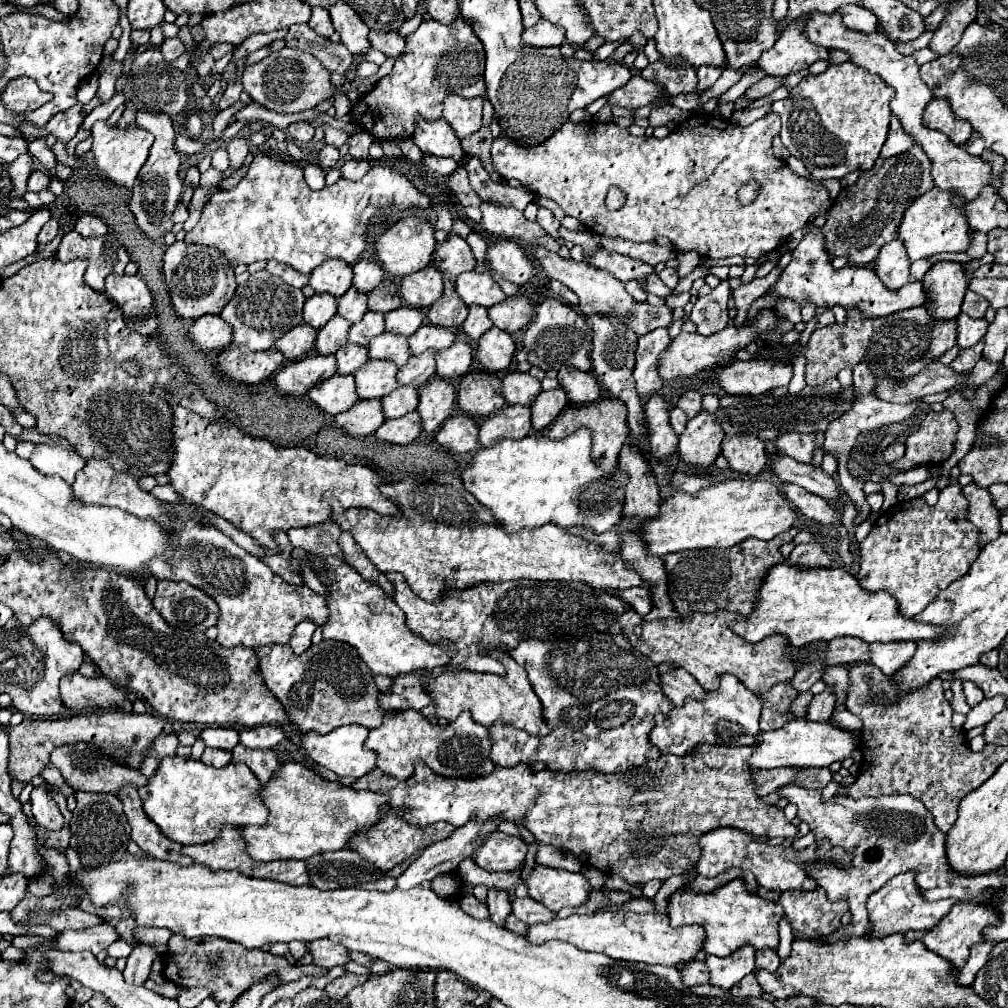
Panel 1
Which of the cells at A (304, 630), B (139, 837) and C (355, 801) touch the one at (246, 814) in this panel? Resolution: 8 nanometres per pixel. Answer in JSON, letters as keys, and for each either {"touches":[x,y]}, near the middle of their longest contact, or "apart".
{"A":"apart","B":{"touches":[153,821]},"C":{"touches":[267,809]}}

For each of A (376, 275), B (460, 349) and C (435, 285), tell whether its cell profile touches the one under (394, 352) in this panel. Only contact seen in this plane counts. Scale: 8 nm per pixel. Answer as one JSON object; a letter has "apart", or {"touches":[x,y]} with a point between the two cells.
{"A":"apart","B":"apart","C":"apart"}

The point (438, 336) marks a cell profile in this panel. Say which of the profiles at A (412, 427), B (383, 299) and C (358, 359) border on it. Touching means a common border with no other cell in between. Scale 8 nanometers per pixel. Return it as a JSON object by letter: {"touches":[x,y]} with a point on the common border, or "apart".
{"A":"apart","B":"apart","C":"apart"}

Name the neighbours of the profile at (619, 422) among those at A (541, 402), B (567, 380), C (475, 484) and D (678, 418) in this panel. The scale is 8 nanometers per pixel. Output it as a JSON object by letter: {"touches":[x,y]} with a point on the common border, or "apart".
{"A":{"touches":[556,417]},"B":{"touches":[584,403]},"C":{"touches":[591,446]},"D":"apart"}

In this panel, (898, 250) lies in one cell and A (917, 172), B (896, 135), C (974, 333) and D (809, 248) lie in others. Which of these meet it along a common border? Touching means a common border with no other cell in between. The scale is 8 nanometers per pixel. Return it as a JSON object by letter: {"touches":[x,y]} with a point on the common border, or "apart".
{"A":{"touches":[881,248]},"B":"apart","C":"apart","D":{"touches":[884,283]}}

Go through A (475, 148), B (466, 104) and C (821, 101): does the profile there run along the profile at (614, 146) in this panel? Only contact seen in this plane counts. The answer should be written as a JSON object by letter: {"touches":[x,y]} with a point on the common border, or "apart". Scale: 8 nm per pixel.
{"A":{"touches":[492,163]},"B":"apart","C":{"touches":[780,119]}}

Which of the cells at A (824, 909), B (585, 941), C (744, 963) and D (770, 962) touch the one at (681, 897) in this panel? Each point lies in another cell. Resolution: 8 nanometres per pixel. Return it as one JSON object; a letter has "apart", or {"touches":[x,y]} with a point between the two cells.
{"A":{"touches":[782,906]},"B":{"touches":[689,923]},"C":{"touches":[734,951]},"D":{"touches":[766,949]}}

